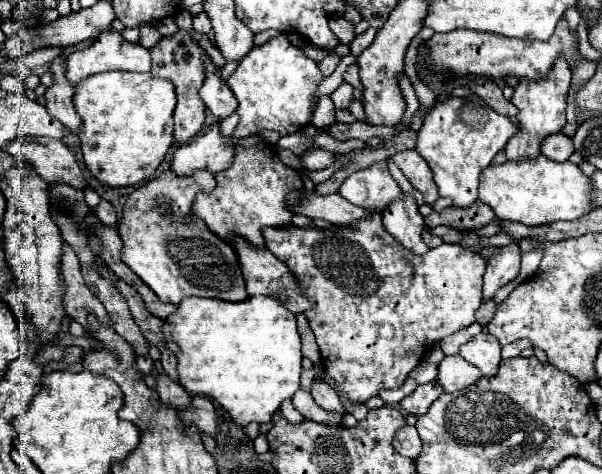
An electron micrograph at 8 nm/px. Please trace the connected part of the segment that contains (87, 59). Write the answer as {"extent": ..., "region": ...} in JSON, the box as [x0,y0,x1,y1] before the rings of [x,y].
{"extent":[68,32,150,84],"region":[[[102,32],[92,46],[68,56],[68,80],[72,84],[88,78],[96,72],[128,70],[128,72],[150,72],[150,52],[134,42],[124,40],[118,32]]]}

